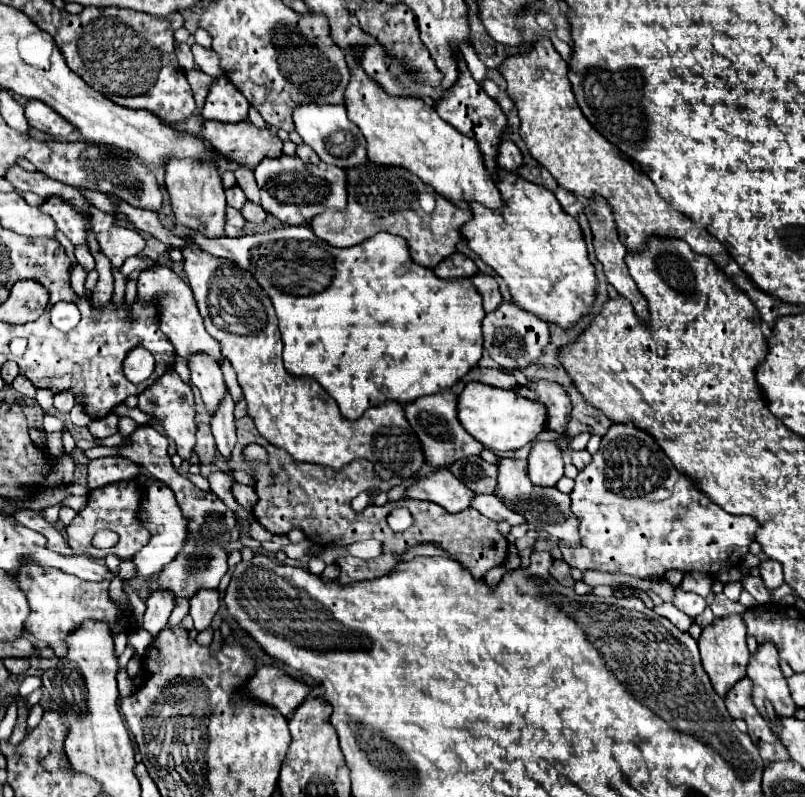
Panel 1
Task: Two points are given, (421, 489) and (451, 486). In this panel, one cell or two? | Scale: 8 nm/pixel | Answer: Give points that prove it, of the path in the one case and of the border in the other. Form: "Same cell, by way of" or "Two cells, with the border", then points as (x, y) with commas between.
Same cell, by way of (427, 486)

